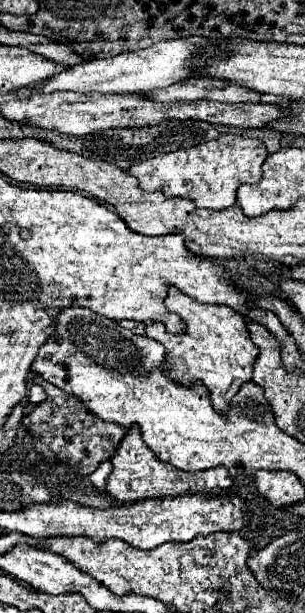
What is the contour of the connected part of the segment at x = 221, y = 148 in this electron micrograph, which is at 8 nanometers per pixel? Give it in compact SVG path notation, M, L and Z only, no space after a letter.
M221 135L203 145L179 149L167 155L157 155L139 165L133 165L129 173L137 177L145 191L163 191L167 197L181 197L195 201L197 207L223 209L235 205L235 191L243 183L259 183L261 165L267 159L267 149L261 139L243 135Z

